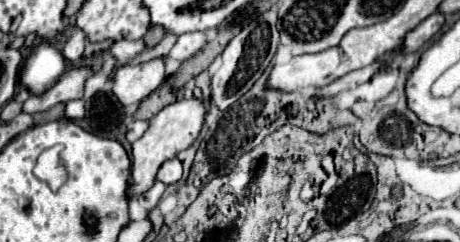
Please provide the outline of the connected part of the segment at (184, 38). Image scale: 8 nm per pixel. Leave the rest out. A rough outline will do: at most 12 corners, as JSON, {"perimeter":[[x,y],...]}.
{"perimeter":[[204,31],[184,33],[168,53],[170,59],[184,61],[206,43]]}

